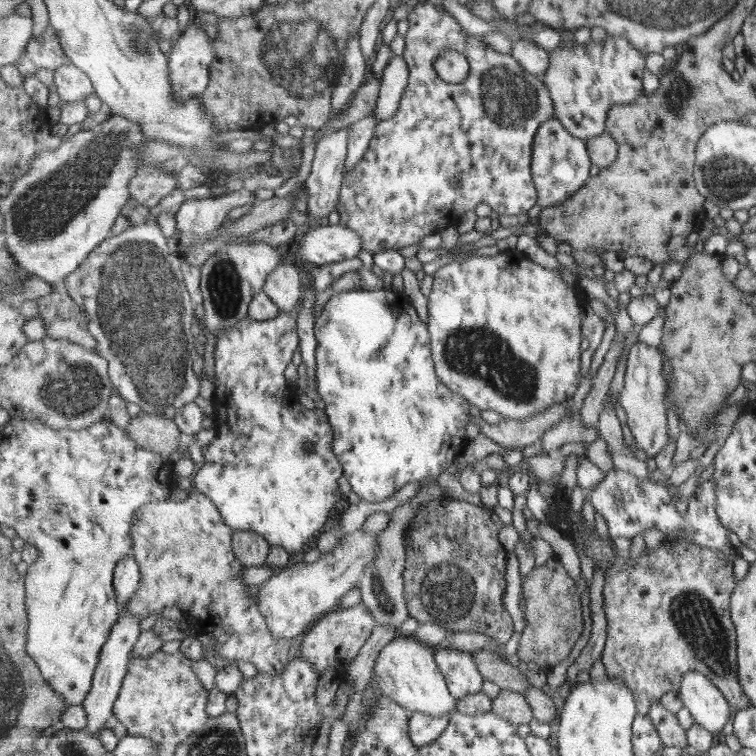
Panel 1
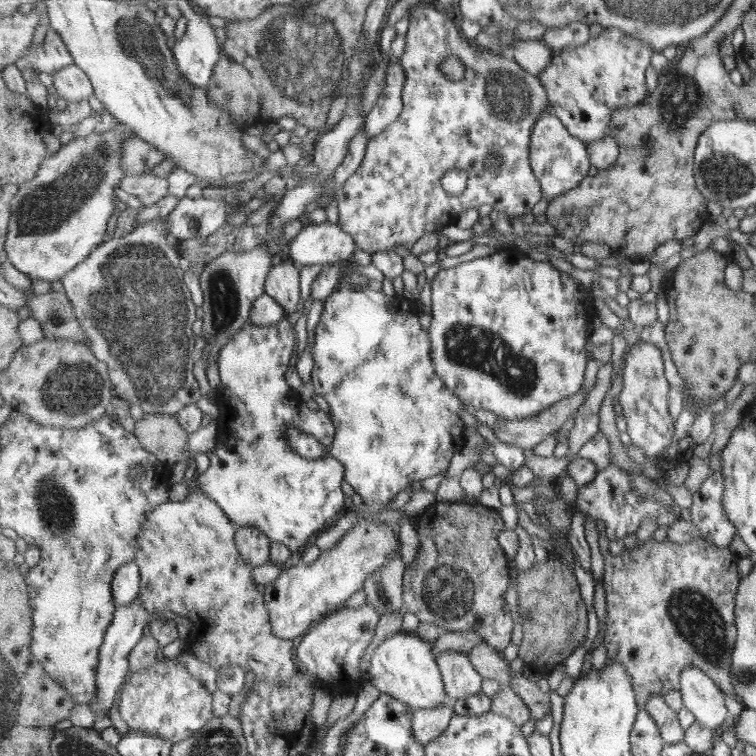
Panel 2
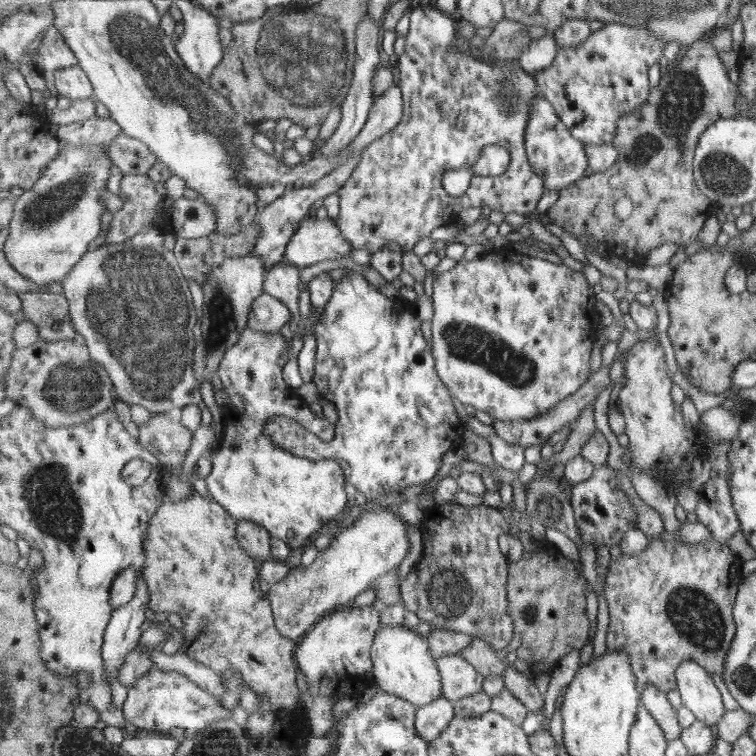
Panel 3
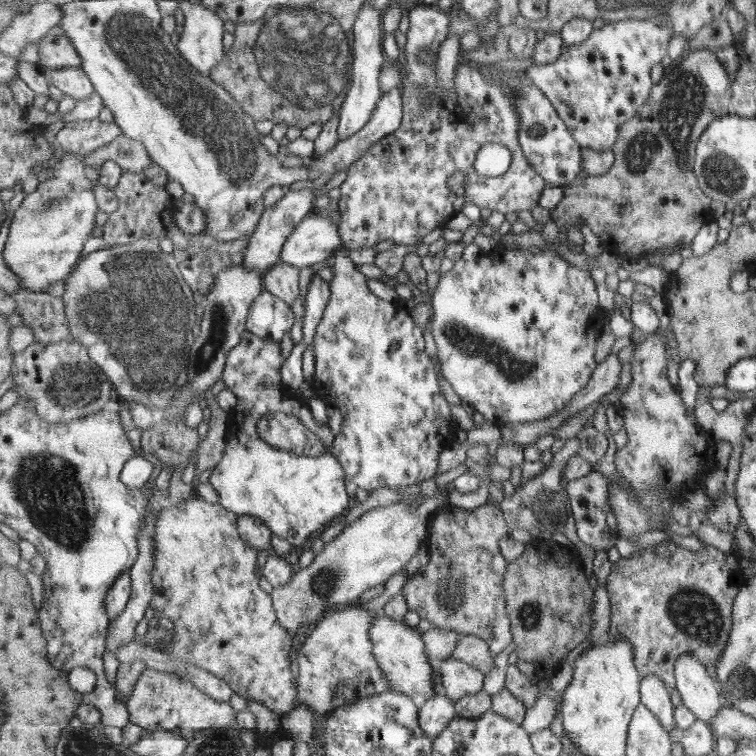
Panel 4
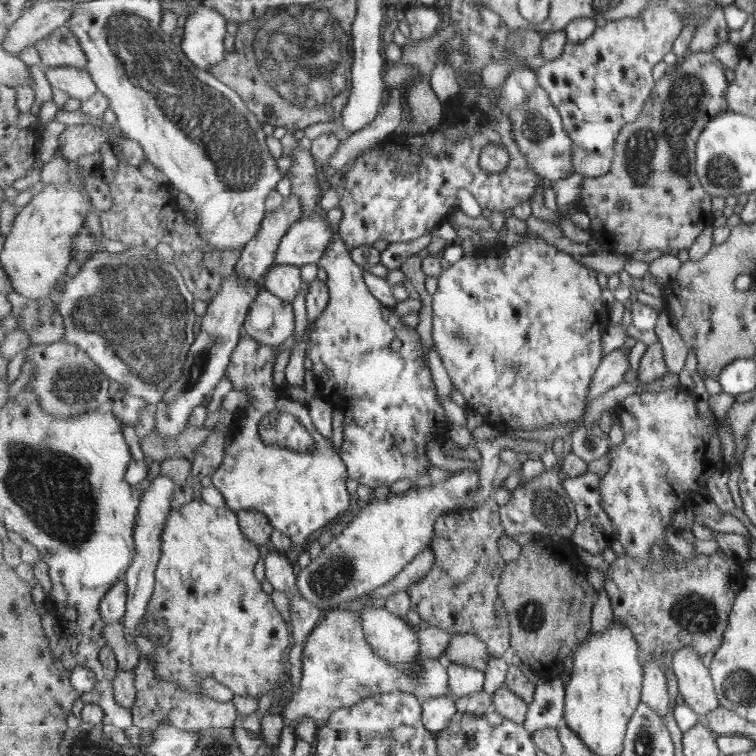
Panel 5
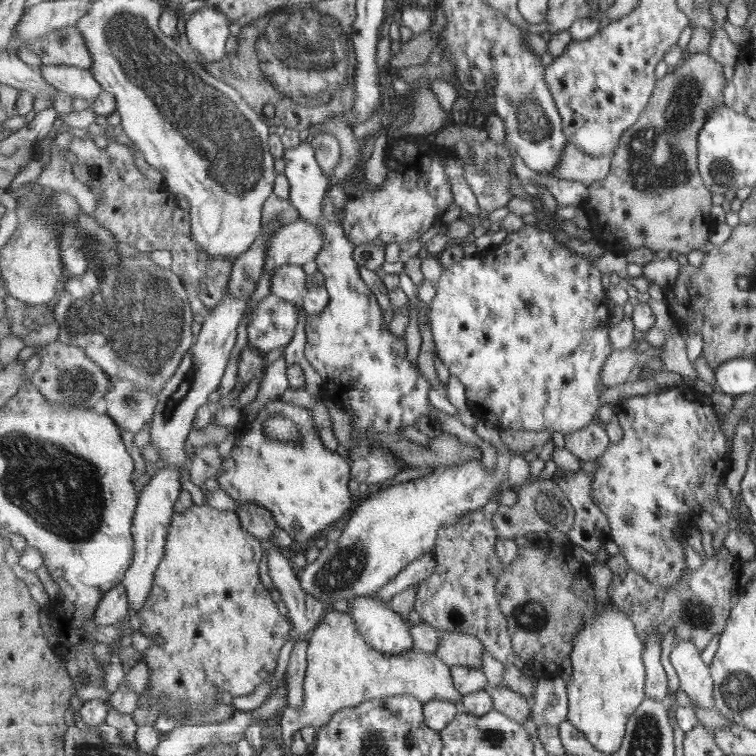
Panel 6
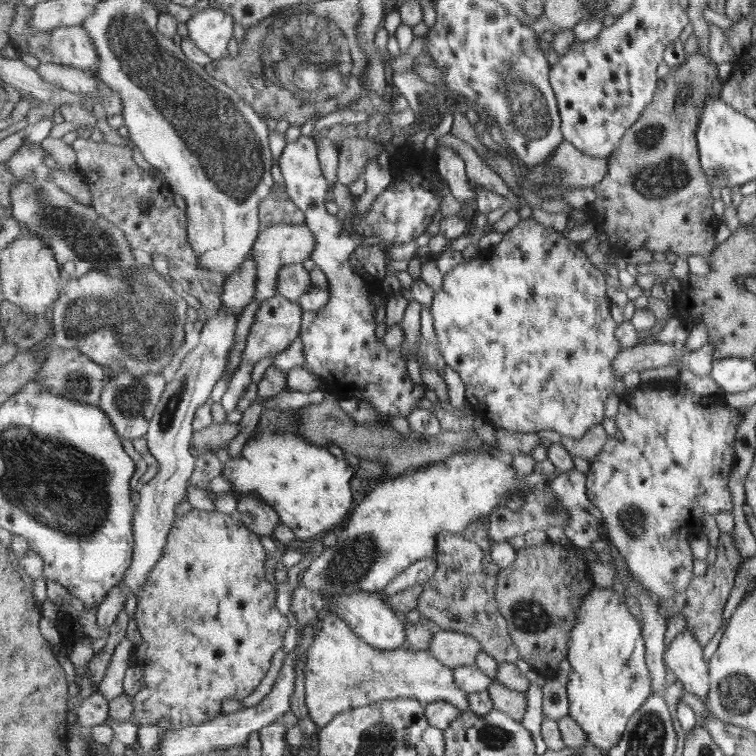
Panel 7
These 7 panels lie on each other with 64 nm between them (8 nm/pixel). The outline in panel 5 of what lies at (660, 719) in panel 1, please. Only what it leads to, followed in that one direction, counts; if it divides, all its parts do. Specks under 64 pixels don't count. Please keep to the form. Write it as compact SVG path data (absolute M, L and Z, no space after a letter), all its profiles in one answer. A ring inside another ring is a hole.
M651 659L644 668L642 702L657 710L663 718L669 714L671 696L667 690L667 676L655 659Z

